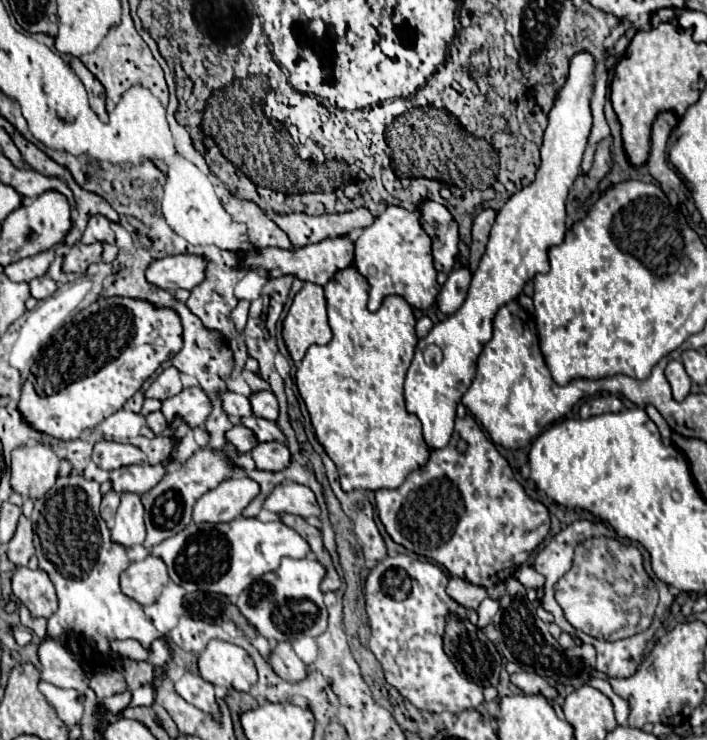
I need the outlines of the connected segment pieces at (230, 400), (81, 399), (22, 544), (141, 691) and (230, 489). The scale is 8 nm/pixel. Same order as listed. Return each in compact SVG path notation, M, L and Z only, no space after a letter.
M218 392L218 398L222 402L222 410L230 418L242 418L242 416L250 416L252 414L252 406L250 406L248 398L242 396L242 394L236 394L236 392Z
M100 298L82 314L88 314L88 318L78 318L78 322L72 320L62 326L44 346L38 360L30 368L34 378L24 382L18 404L22 420L30 428L58 440L74 440L84 430L96 428L104 418L118 412L124 402L142 388L148 376L152 376L162 362L170 360L182 348L182 324L170 308L154 308L148 302L132 298Z
M20 518L18 522L18 530L14 534L14 538L8 542L8 560L16 566L28 566L30 556L34 554L34 546L32 546L32 524L28 518Z
M147 683L132 692L132 699L128 707L146 706L151 708L155 700L155 687Z
M236 476L220 482L214 490L208 490L194 504L194 522L230 522L242 514L242 510L258 494L258 484L248 476Z

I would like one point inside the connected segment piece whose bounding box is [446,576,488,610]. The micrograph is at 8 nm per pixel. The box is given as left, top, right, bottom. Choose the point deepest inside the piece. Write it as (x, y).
(470, 596)

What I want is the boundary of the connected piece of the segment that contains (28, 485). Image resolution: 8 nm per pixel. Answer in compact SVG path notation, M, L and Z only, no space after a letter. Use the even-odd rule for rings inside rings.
M20 446L12 452L12 490L26 498L42 498L56 482L60 458L48 446Z

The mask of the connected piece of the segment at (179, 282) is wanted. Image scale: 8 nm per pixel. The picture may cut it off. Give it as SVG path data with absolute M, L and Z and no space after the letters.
M166 256L164 260L152 262L152 266L146 270L146 280L166 292L174 292L178 288L192 290L204 280L206 260L200 256Z

